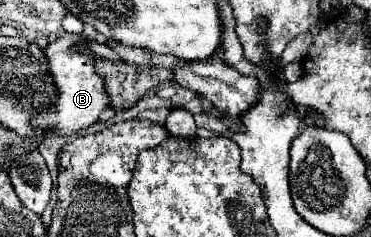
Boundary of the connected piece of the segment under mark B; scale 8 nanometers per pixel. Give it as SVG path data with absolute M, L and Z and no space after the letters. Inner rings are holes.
M64 35L52 41L46 49L46 59L54 77L56 97L46 109L34 109L30 125L34 131L42 131L44 137L72 137L80 135L84 129L98 121L98 115L108 105L108 95L104 91L104 81L94 71L94 57L120 59L108 45L90 41L82 35Z

